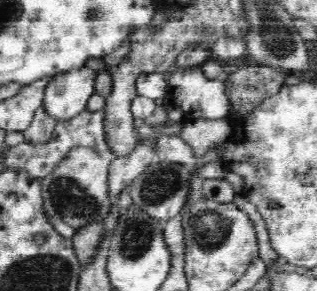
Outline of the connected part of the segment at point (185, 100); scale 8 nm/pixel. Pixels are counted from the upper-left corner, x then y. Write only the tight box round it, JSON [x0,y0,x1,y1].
[168,65,227,121]

